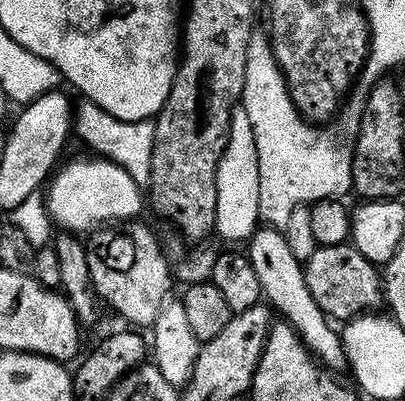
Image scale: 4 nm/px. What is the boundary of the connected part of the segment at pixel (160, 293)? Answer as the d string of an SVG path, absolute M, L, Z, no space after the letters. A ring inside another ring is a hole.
M128 221L115 229L100 229L91 236L96 247L87 248L92 287L125 319L125 324L147 328L164 308L174 284L170 259L164 256L156 235L141 221ZM116 230L117 231L112 231ZM137 323L137 324L136 324Z

